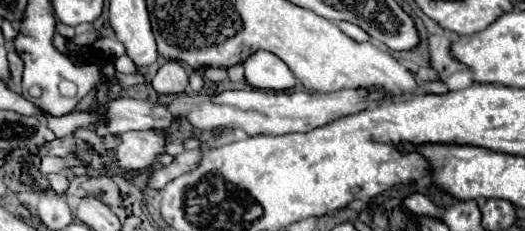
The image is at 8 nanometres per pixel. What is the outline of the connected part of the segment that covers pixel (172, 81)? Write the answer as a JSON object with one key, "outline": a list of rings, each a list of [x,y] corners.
{"outline":[[[167,61],[153,77],[151,85],[159,95],[181,95],[187,91],[189,73],[177,61]]]}

